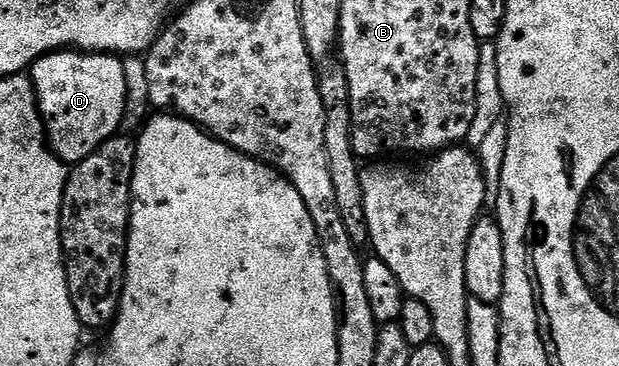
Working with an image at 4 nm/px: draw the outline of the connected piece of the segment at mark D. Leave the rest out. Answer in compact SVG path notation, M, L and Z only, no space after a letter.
M64 48L44 54L29 68L51 151L64 164L85 160L106 138L120 133L126 106L123 61L122 57L113 54Z

